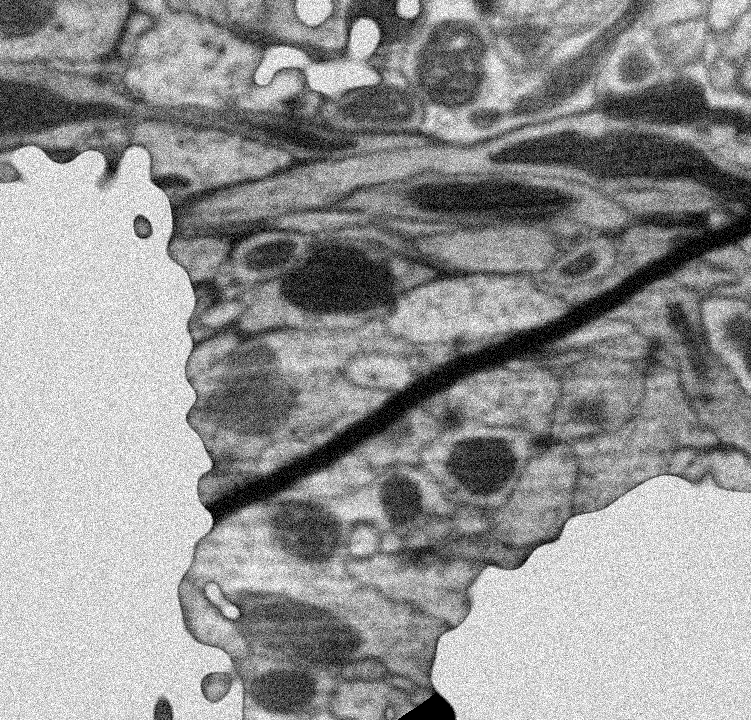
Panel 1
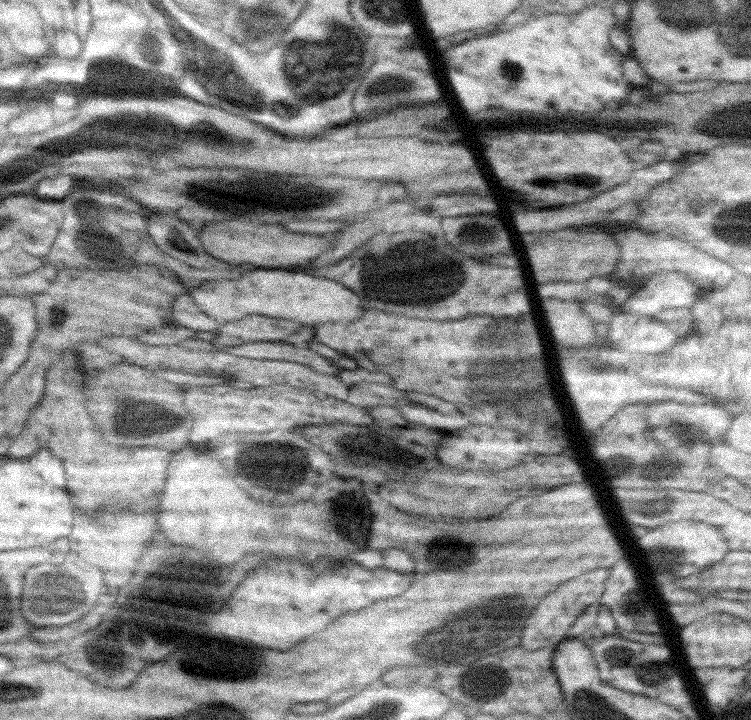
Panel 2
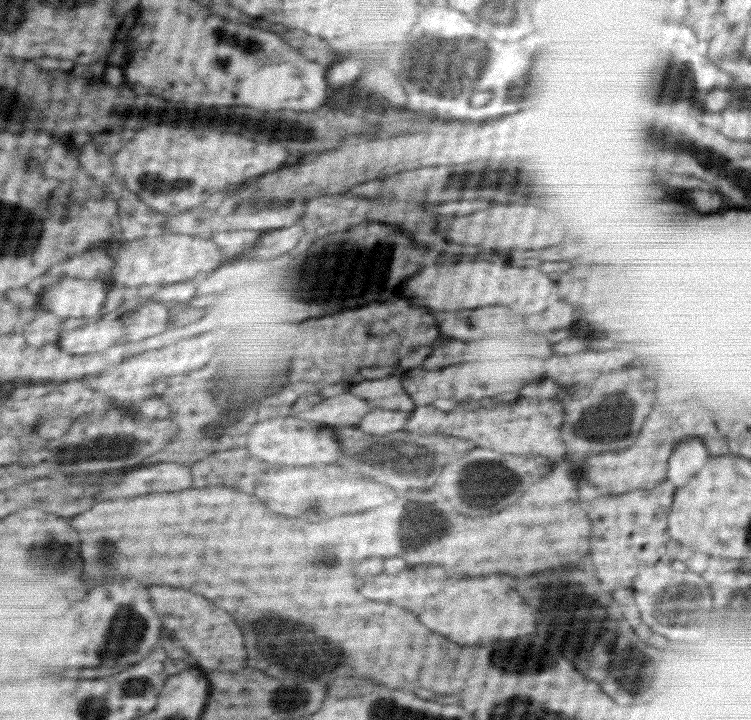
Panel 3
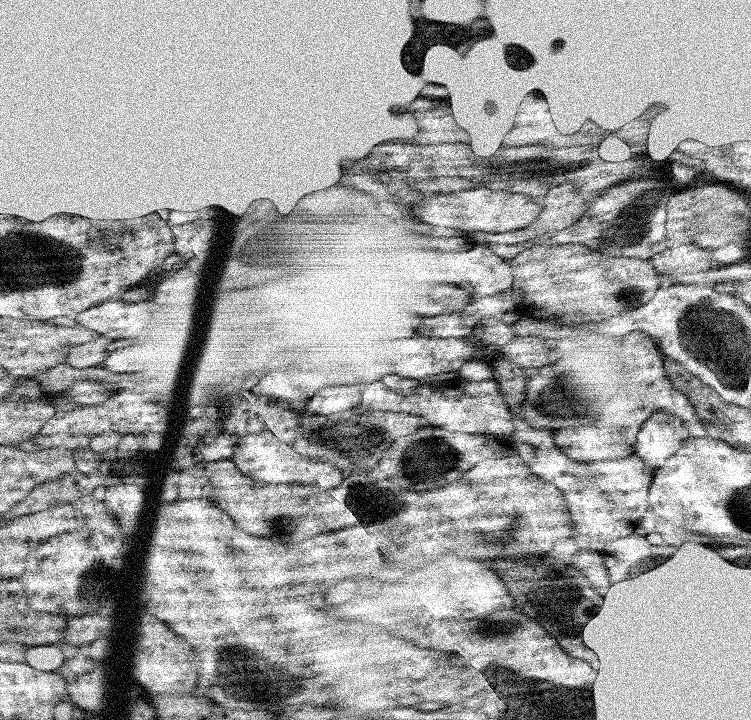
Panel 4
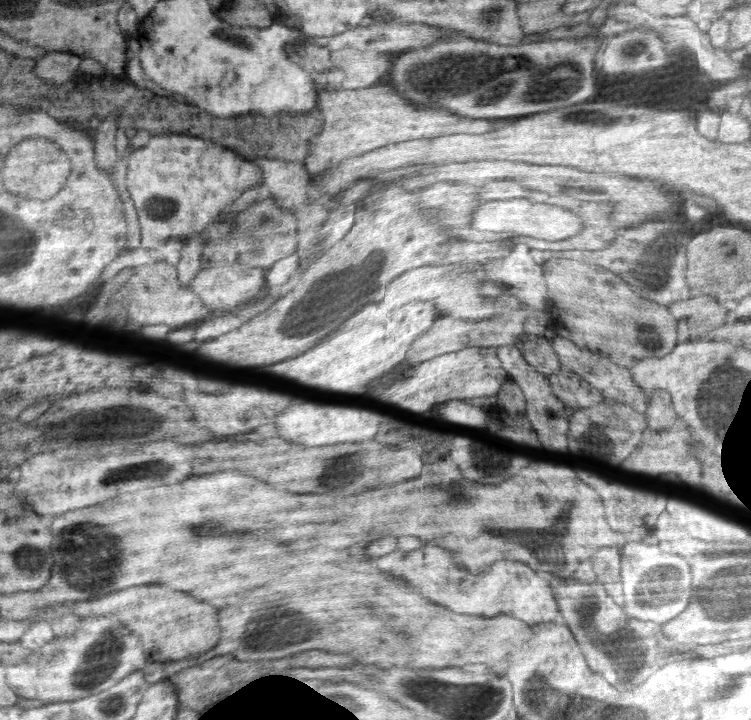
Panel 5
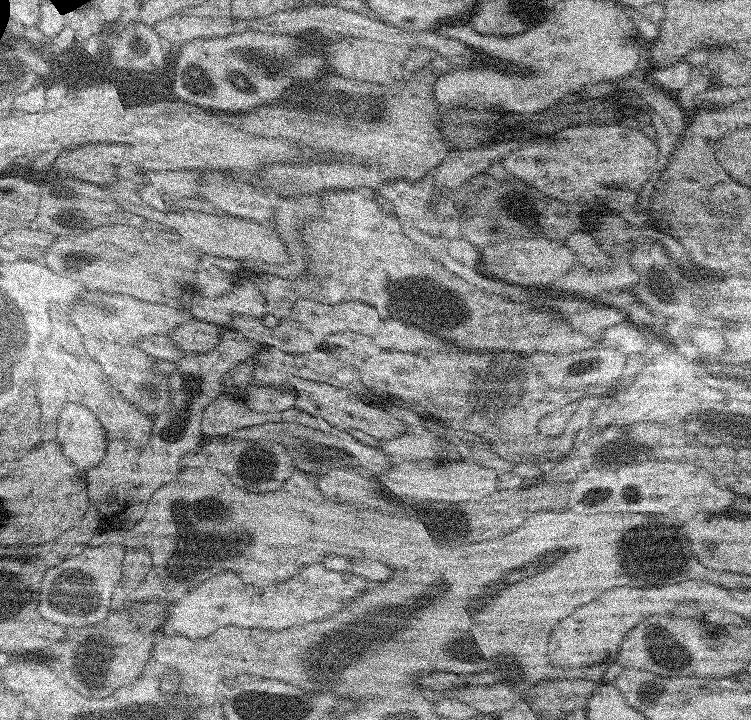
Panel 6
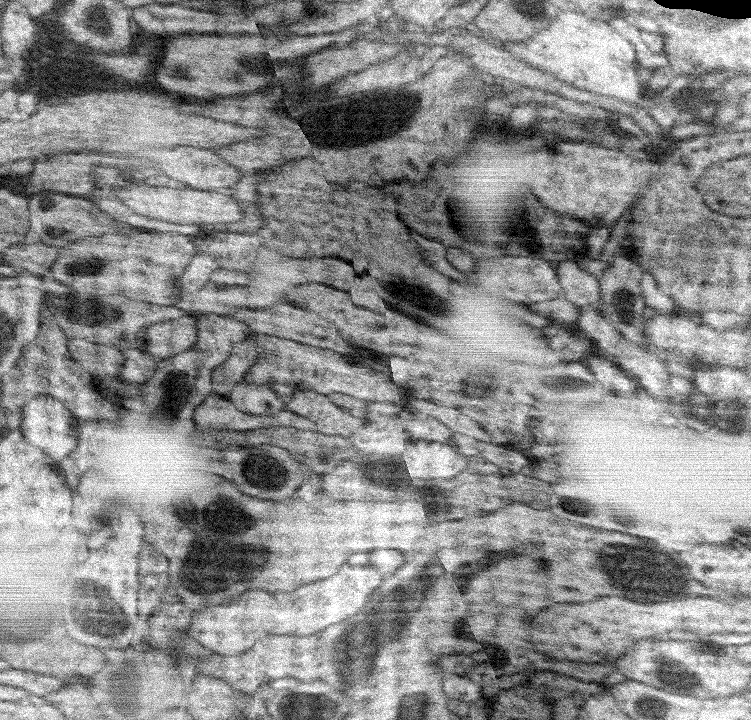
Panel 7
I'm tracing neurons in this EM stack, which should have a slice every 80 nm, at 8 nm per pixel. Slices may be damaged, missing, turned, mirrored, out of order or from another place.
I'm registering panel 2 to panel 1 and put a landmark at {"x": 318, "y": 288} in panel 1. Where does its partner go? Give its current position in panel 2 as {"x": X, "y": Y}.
{"x": 427, "y": 280}

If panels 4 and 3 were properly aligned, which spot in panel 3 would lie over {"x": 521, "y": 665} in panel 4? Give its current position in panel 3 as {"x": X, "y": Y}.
{"x": 540, "y": 698}

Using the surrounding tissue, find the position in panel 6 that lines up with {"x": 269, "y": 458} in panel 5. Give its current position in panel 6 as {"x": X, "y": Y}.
{"x": 513, "y": 504}

